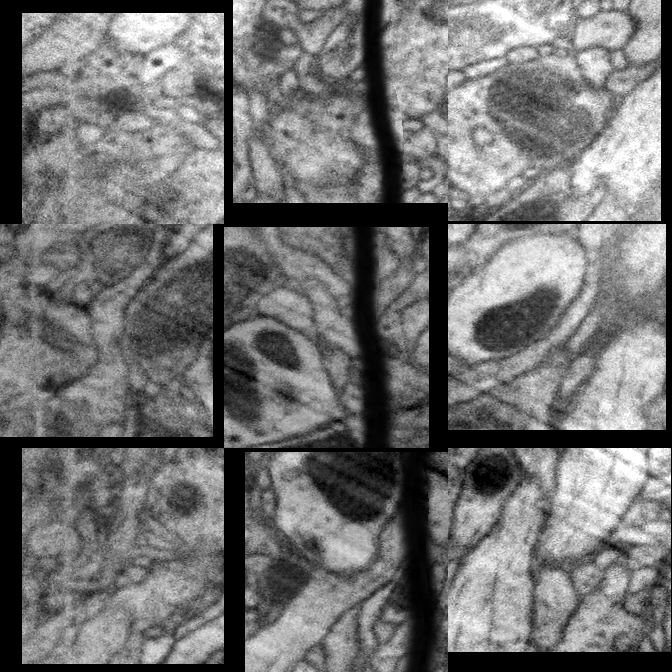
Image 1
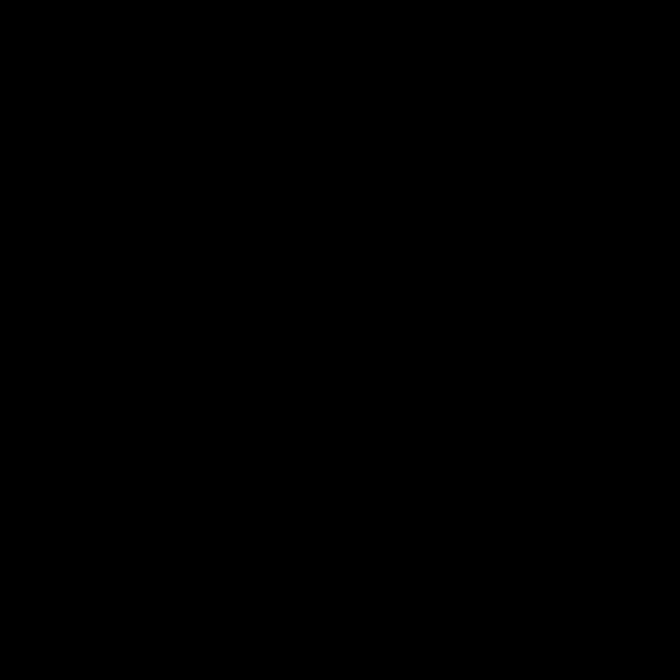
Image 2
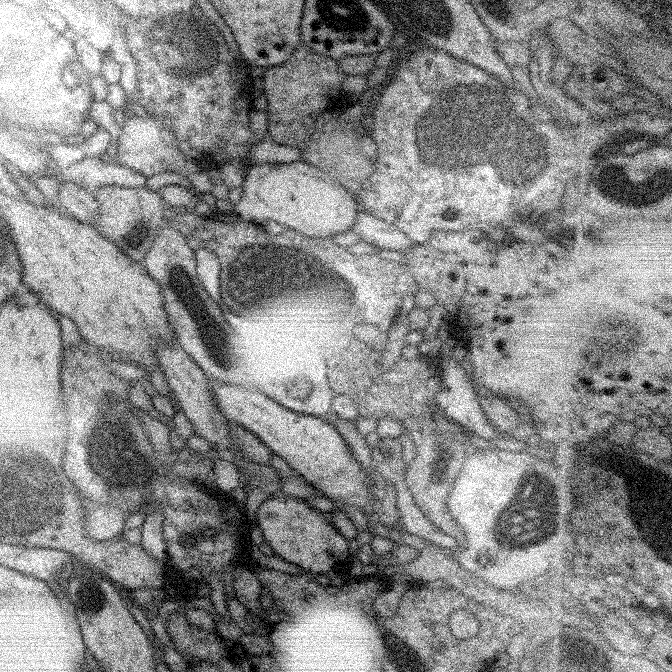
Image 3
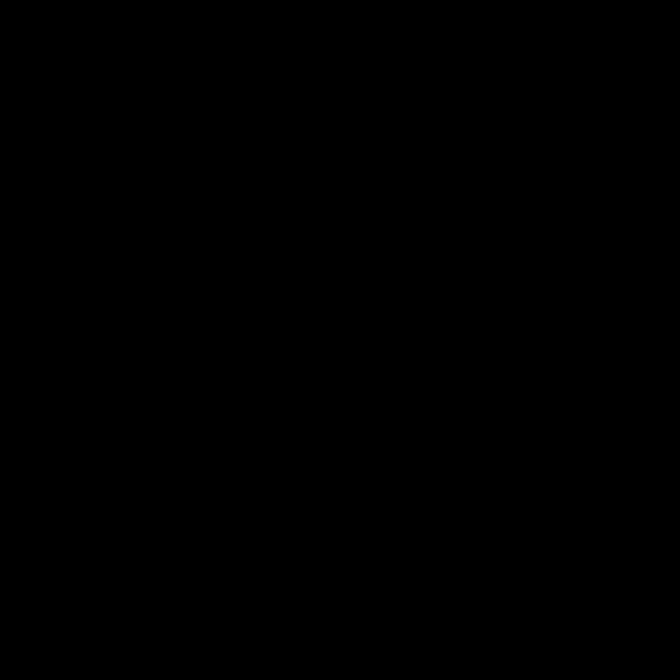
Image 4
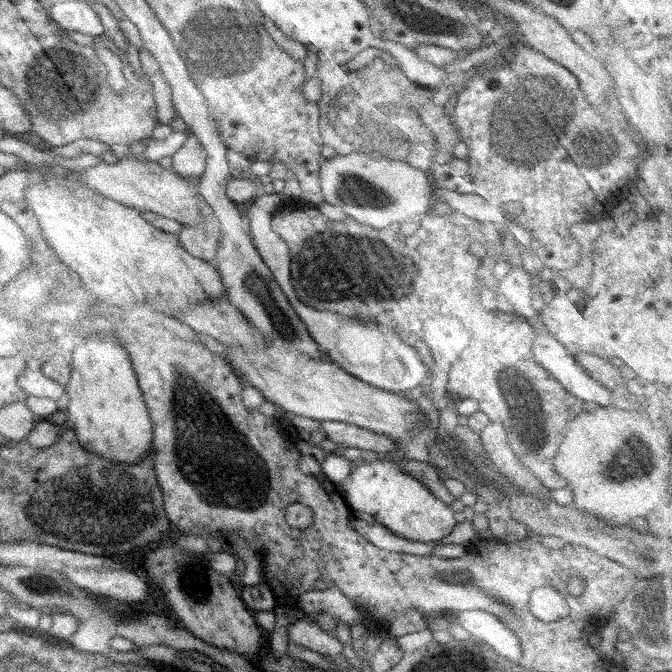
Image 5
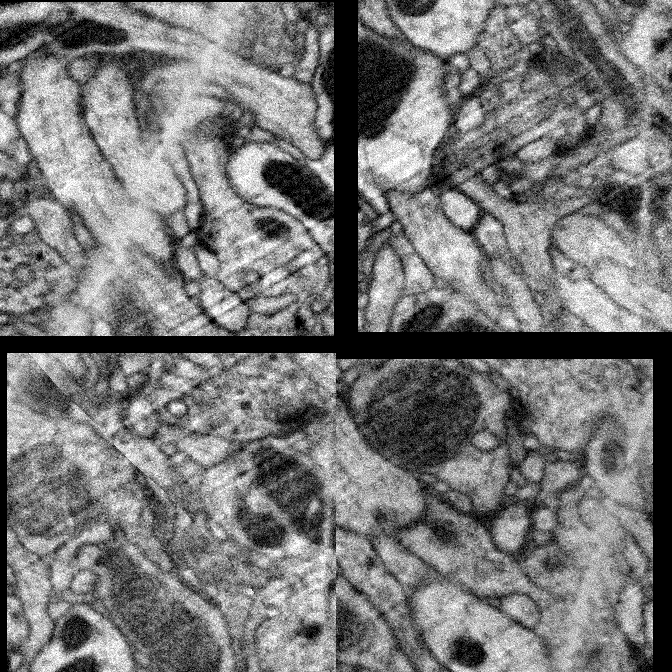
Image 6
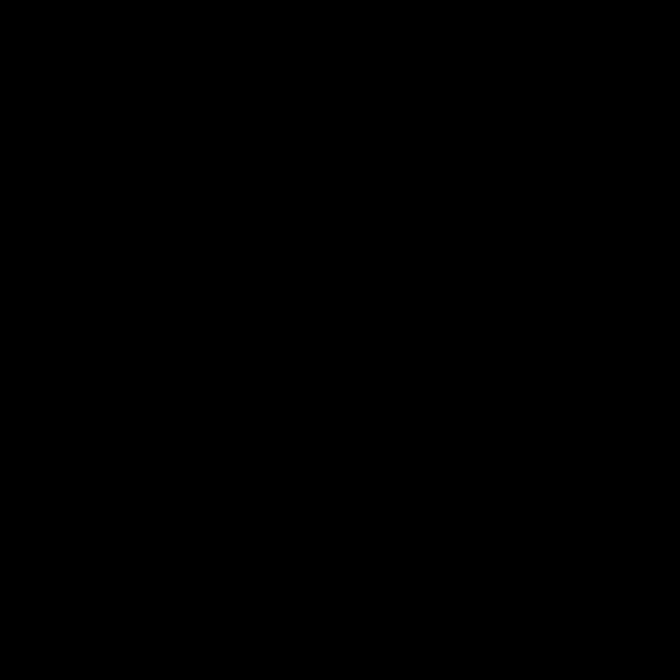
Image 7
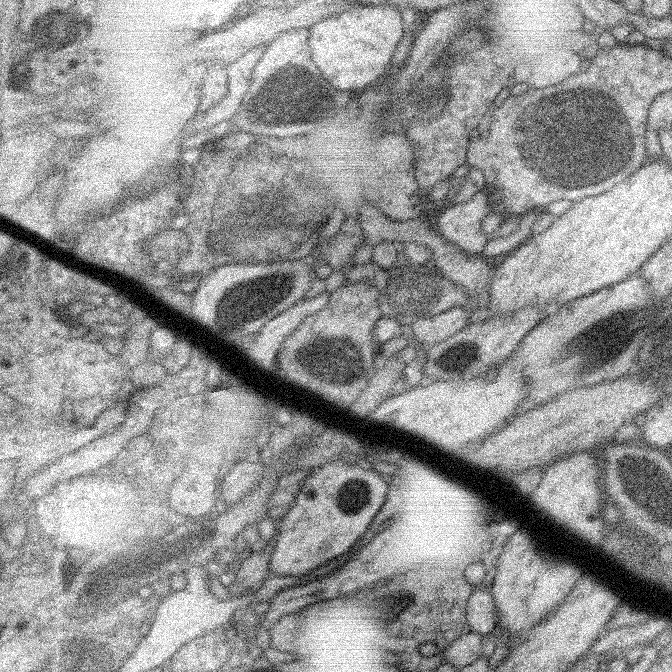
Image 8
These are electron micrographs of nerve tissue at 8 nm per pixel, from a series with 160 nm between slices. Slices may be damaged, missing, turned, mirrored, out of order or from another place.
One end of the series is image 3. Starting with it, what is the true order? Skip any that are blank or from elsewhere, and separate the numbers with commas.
3, 5, 8, 6, 1

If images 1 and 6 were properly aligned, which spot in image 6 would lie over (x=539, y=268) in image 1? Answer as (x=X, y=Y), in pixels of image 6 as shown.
(x=430, y=585)

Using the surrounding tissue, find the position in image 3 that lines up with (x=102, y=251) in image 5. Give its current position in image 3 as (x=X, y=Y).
(x=37, y=237)

